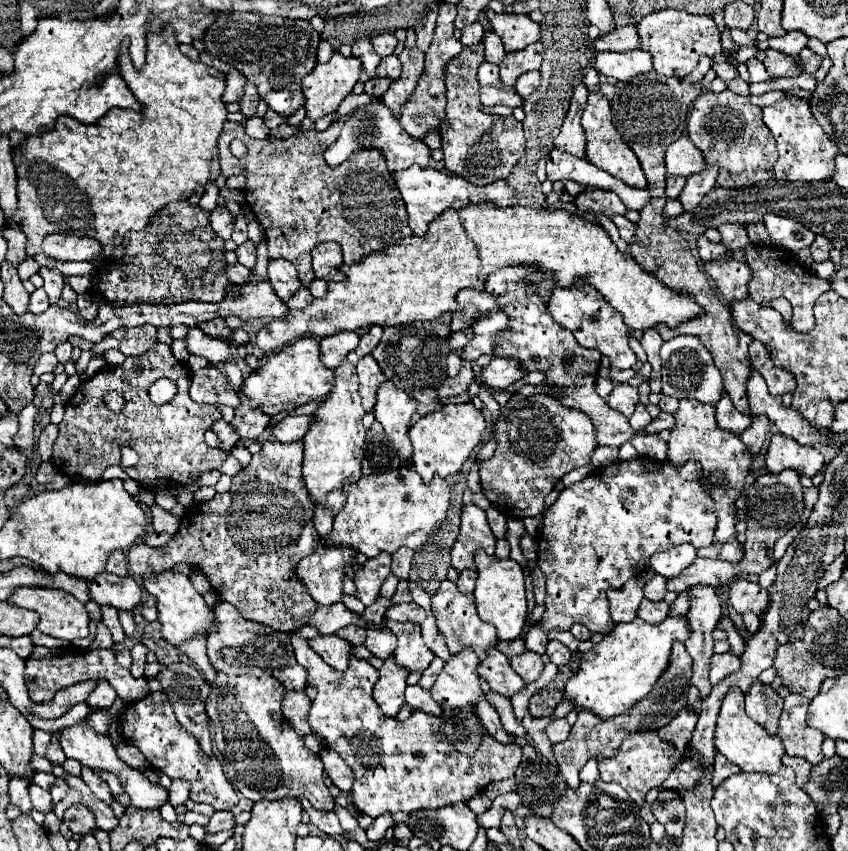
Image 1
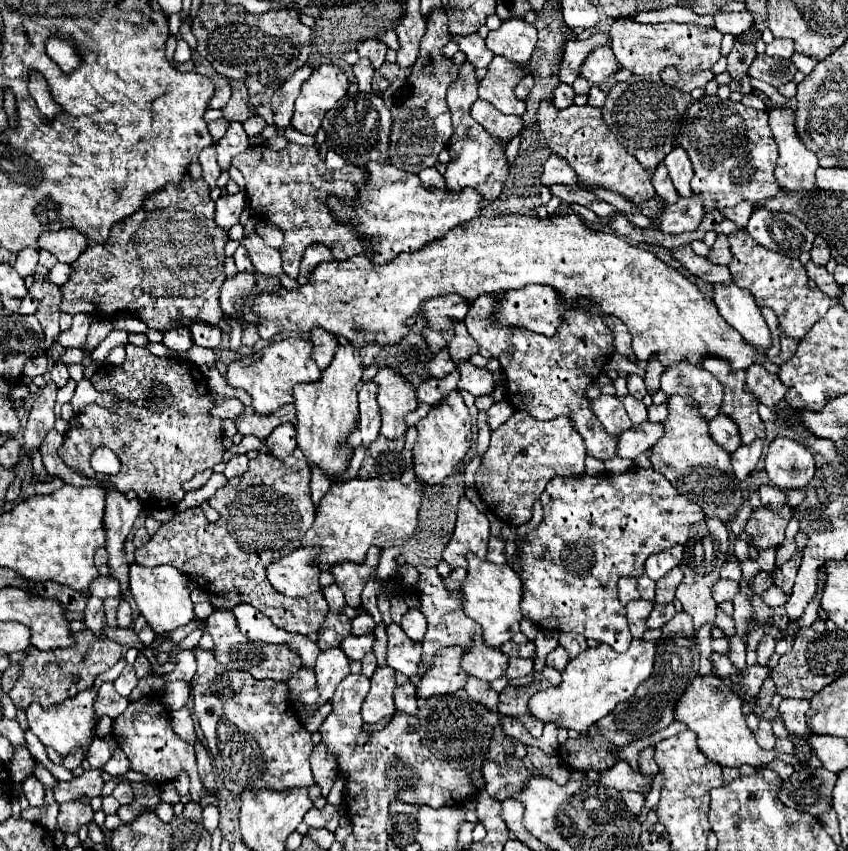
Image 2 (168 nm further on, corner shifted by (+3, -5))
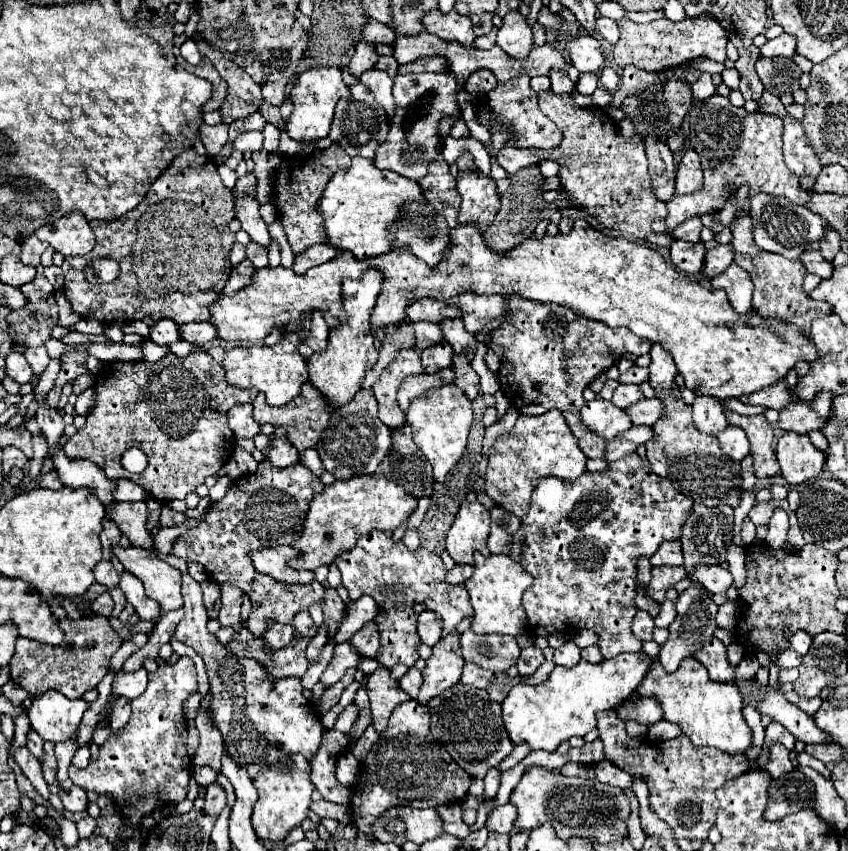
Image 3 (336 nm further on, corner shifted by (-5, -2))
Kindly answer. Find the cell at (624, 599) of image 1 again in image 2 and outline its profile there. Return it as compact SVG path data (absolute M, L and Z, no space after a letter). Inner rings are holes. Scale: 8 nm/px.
M623 577L619 581L619 601L623 605L627 605L629 601L637 599L639 597L639 591L637 591L637 581L633 577Z

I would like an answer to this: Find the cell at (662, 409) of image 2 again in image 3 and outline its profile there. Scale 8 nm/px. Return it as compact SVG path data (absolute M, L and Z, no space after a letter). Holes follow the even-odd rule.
M659 398L653 400L639 400L635 406L627 408L627 414L631 416L633 424L643 424L643 426L653 426L665 412L665 406Z

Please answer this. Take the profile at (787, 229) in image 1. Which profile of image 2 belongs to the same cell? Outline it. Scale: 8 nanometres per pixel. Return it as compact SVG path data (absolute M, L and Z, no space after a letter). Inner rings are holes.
M755 207L747 223L747 231L757 245L787 257L799 257L809 251L815 239L799 217L783 211L771 211L767 207Z

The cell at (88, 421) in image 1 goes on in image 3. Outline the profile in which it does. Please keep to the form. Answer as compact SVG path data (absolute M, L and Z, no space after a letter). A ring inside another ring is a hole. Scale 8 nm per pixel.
M191 352L187 358L167 354L155 364L145 360L105 362L95 376L95 394L97 400L87 414L87 424L67 440L63 450L67 450L69 458L93 460L105 470L107 478L127 478L139 484L157 502L167 504L171 500L185 500L189 492L193 492L209 476L215 476L217 470L233 456L235 438L227 424L227 412L235 404L253 402L259 392L229 386L225 380L225 370L207 352ZM133 446L141 448L149 458L149 464L141 474L129 474L121 466L123 452Z

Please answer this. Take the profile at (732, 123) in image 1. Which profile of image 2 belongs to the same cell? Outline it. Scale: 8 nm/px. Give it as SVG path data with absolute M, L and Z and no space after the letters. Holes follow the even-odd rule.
M705 95L703 99L693 101L683 115L681 147L693 163L695 177L691 179L691 191L693 195L701 195L705 213L735 207L741 201L759 205L781 191L773 175L777 145L771 137L767 111L749 109L731 99L721 101L717 95Z

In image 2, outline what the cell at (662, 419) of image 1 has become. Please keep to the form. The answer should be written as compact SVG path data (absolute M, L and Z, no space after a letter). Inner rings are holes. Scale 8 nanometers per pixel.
M643 423L643 425L633 425L625 433L619 435L617 441L617 455L623 459L635 459L637 455L645 453L663 437L663 425L661 423Z

